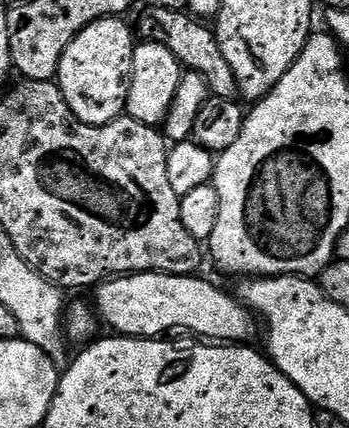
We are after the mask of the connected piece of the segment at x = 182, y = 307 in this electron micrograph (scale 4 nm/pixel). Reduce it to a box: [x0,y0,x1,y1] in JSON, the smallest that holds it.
[94,273,258,343]

